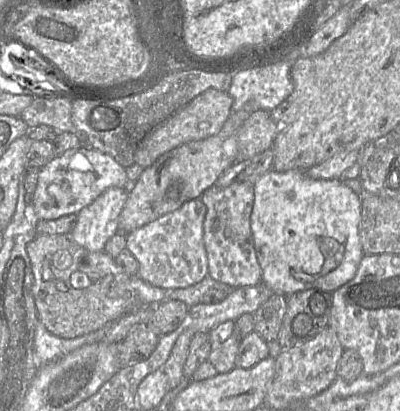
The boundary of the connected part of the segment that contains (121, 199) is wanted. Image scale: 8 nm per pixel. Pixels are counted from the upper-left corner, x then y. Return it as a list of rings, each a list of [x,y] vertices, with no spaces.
[[[111,187],[77,214],[77,224],[70,233],[71,238],[89,251],[103,251],[106,242],[118,232],[118,221],[128,198],[128,188]]]

